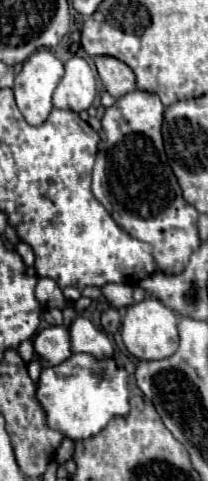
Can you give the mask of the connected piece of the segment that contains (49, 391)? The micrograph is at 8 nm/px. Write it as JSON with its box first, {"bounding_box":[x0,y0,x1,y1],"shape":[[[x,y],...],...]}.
{"bounding_box":[37,357,131,441],"shape":[[[95,357],[95,365],[57,365],[47,367],[41,371],[39,387],[37,387],[37,399],[43,405],[47,413],[47,425],[65,437],[79,441],[87,439],[91,435],[101,433],[109,421],[115,417],[127,417],[131,411],[131,389],[129,389],[129,373],[123,365],[119,365],[113,357]]]}

